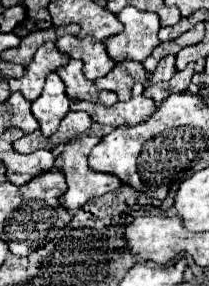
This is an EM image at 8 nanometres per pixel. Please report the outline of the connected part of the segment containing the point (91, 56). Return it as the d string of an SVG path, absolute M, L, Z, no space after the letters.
M64 35L56 41L56 49L60 53L66 53L70 55L72 59L80 59L84 61L84 75L94 81L98 77L104 77L112 71L112 67L116 65L108 53L106 53L106 47L104 43L96 41L92 35L80 39L80 37L74 37L74 35Z

